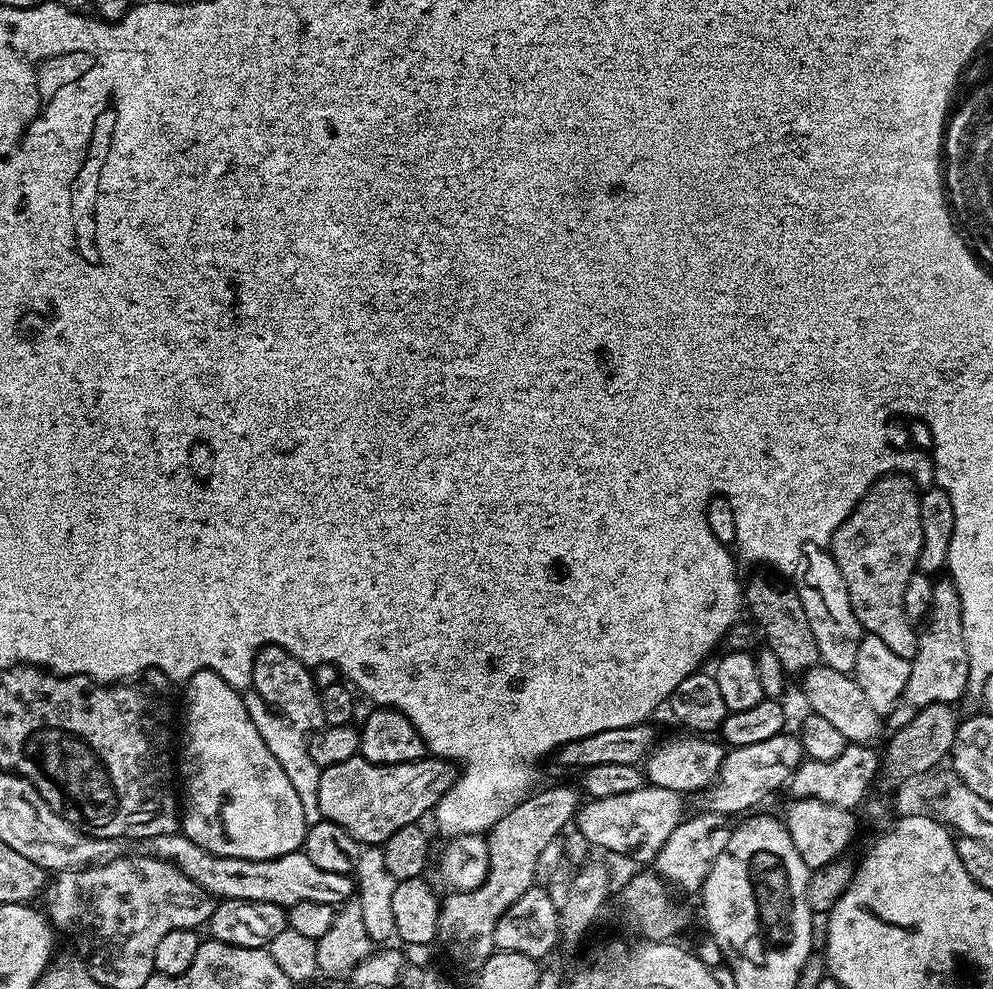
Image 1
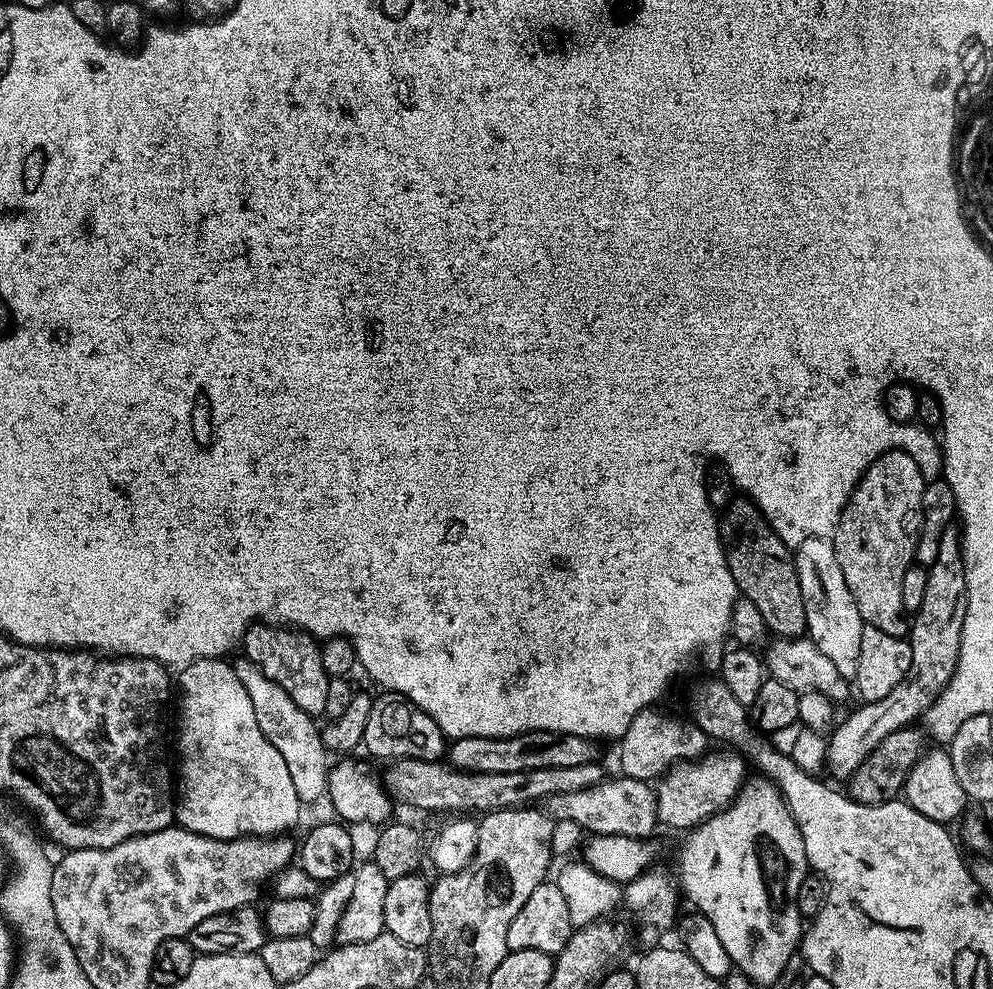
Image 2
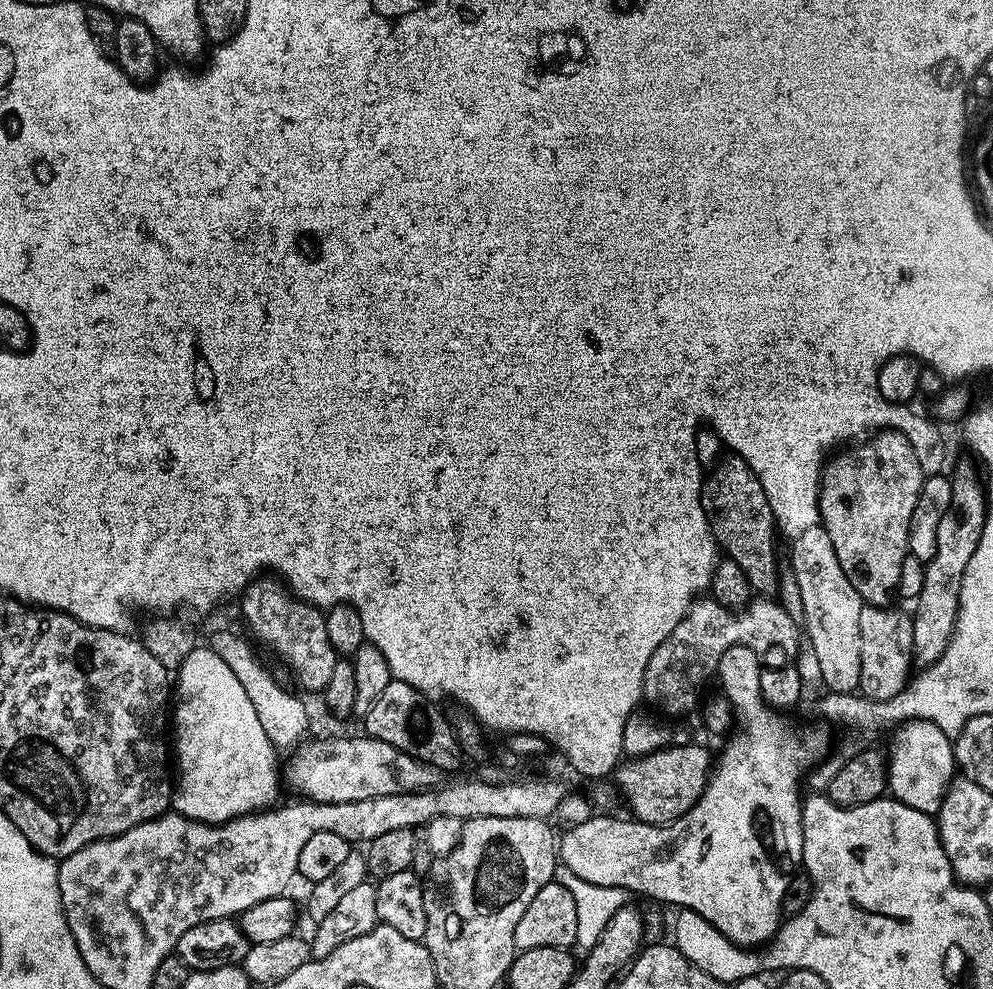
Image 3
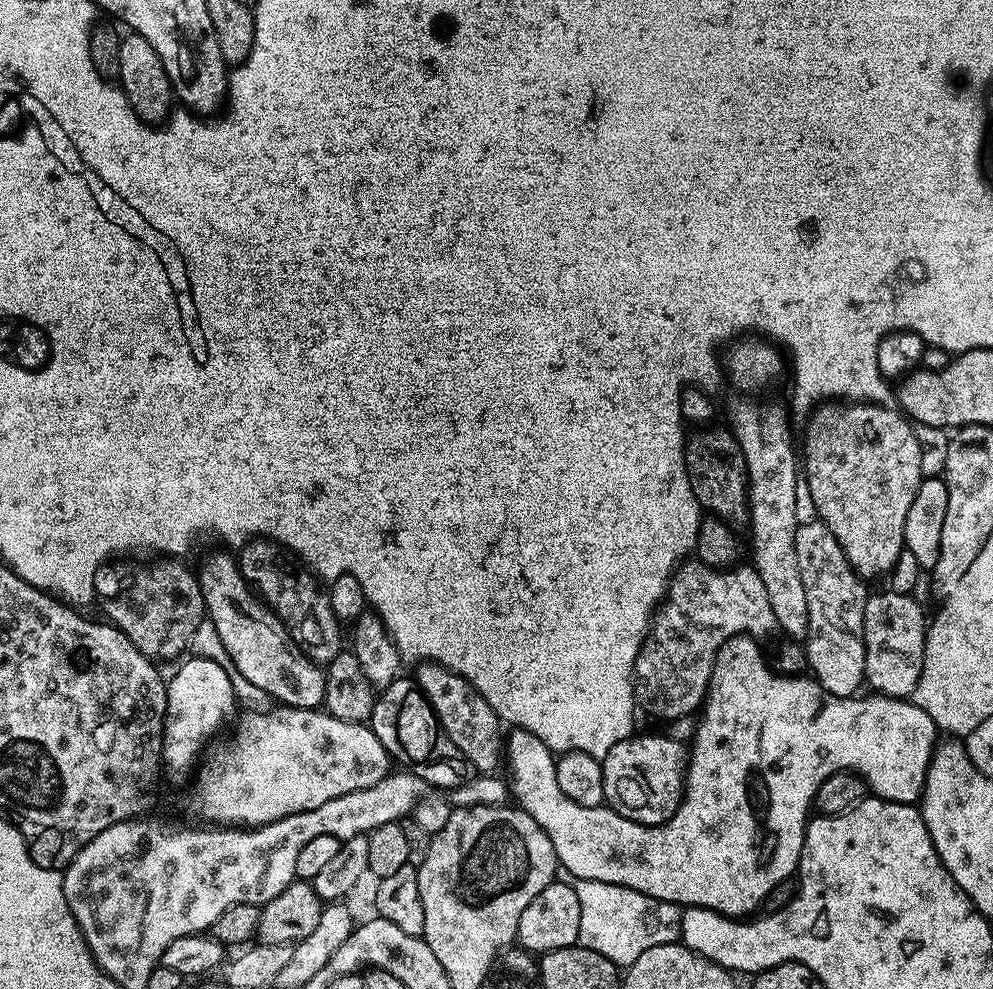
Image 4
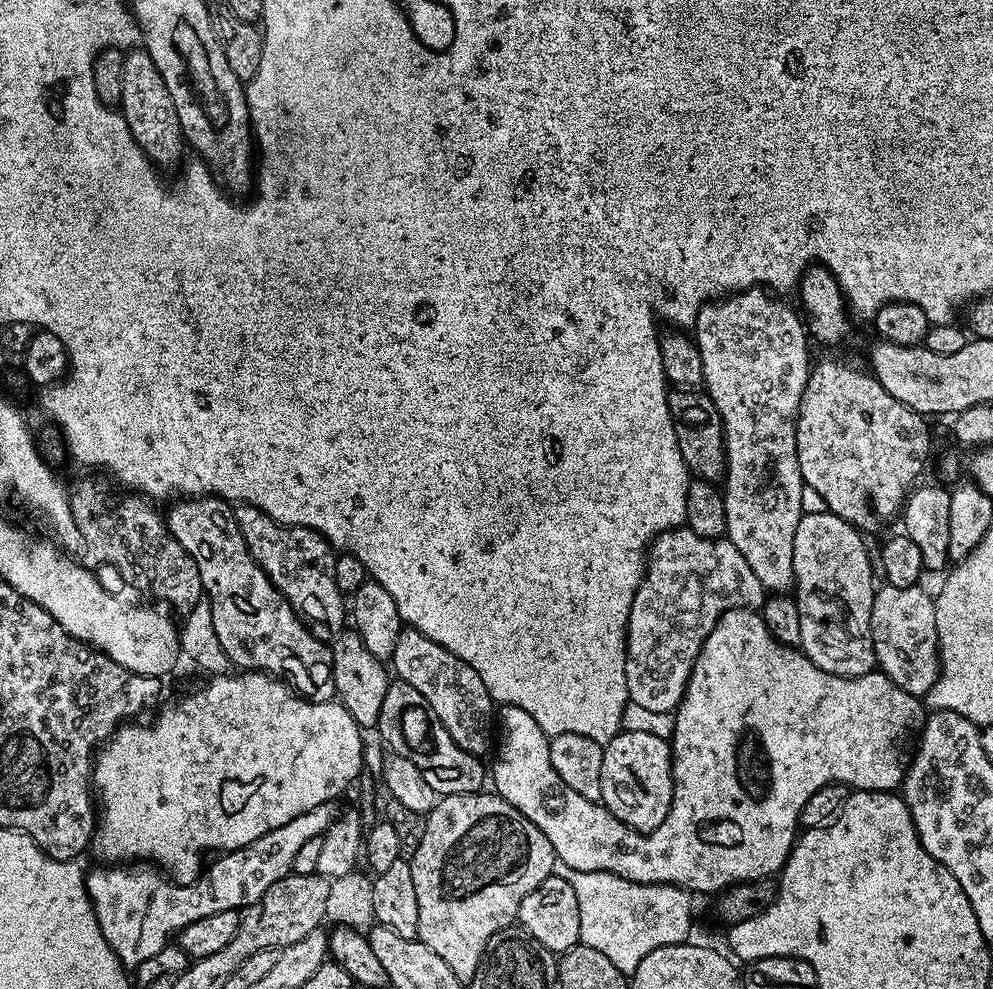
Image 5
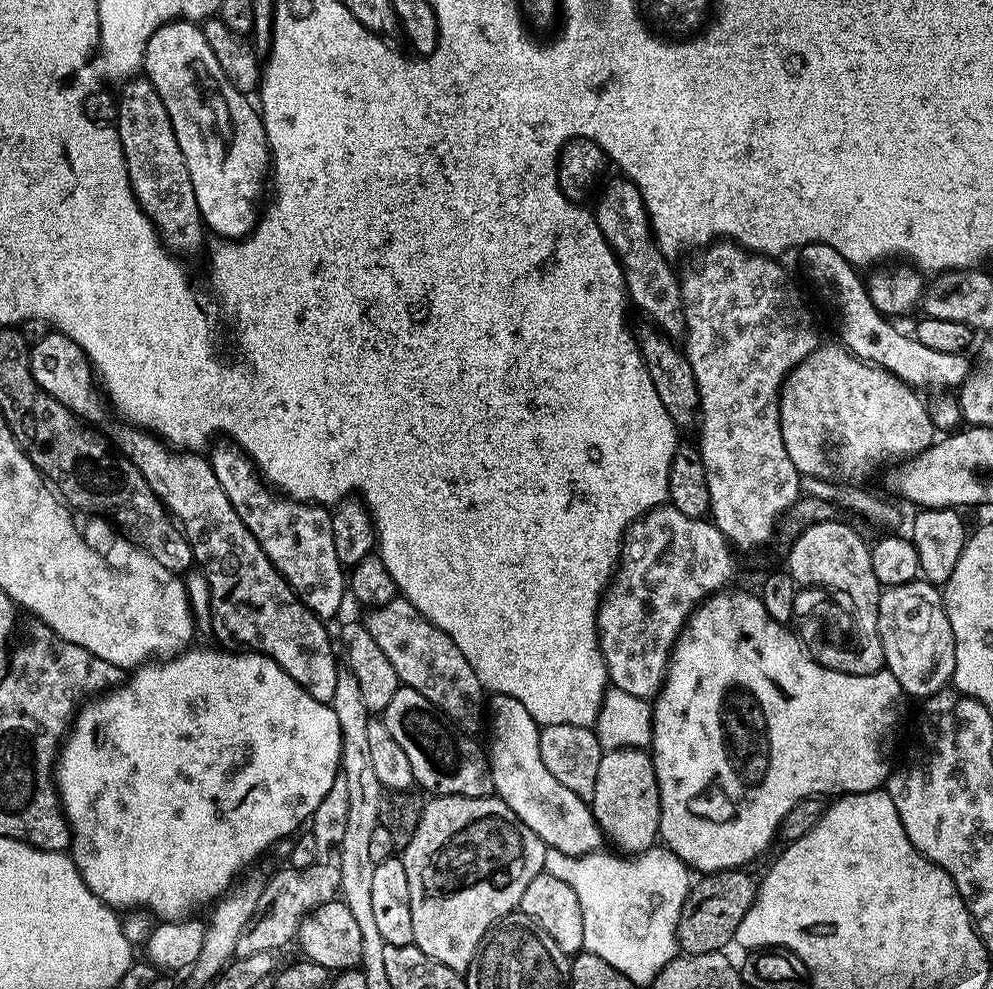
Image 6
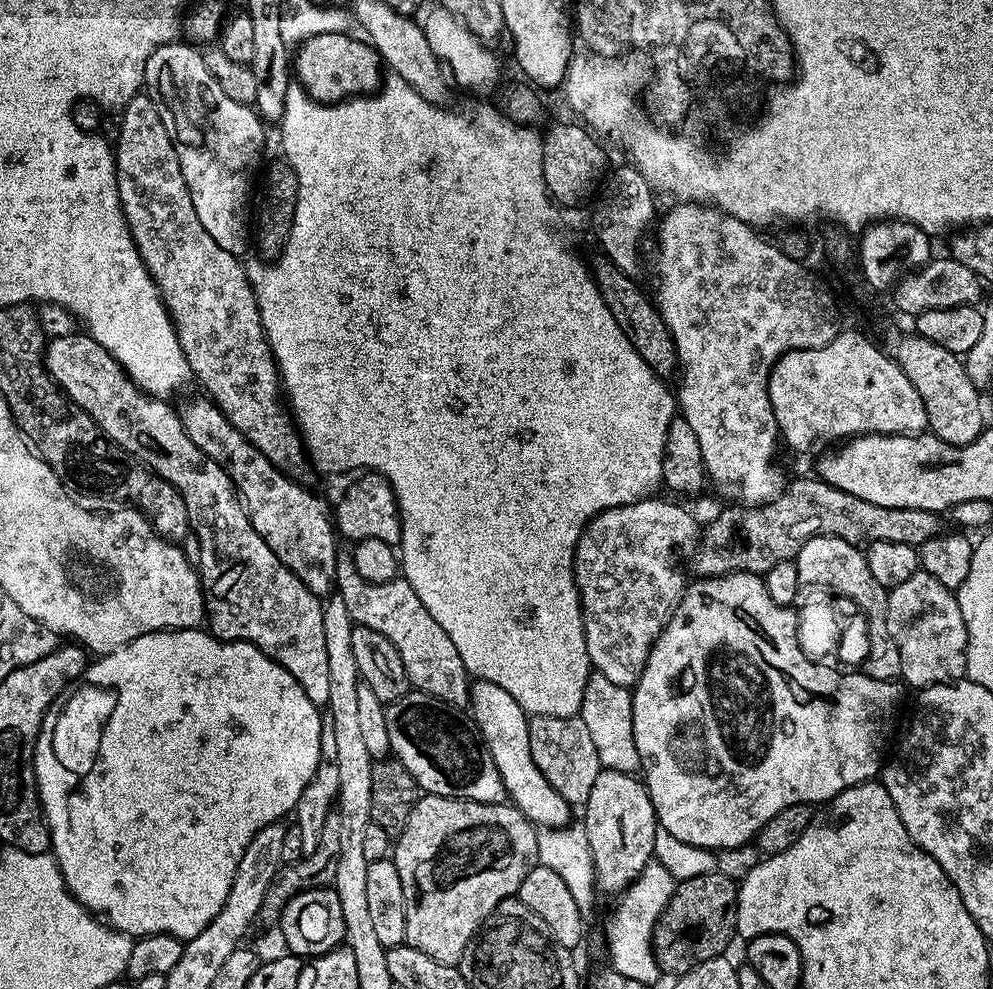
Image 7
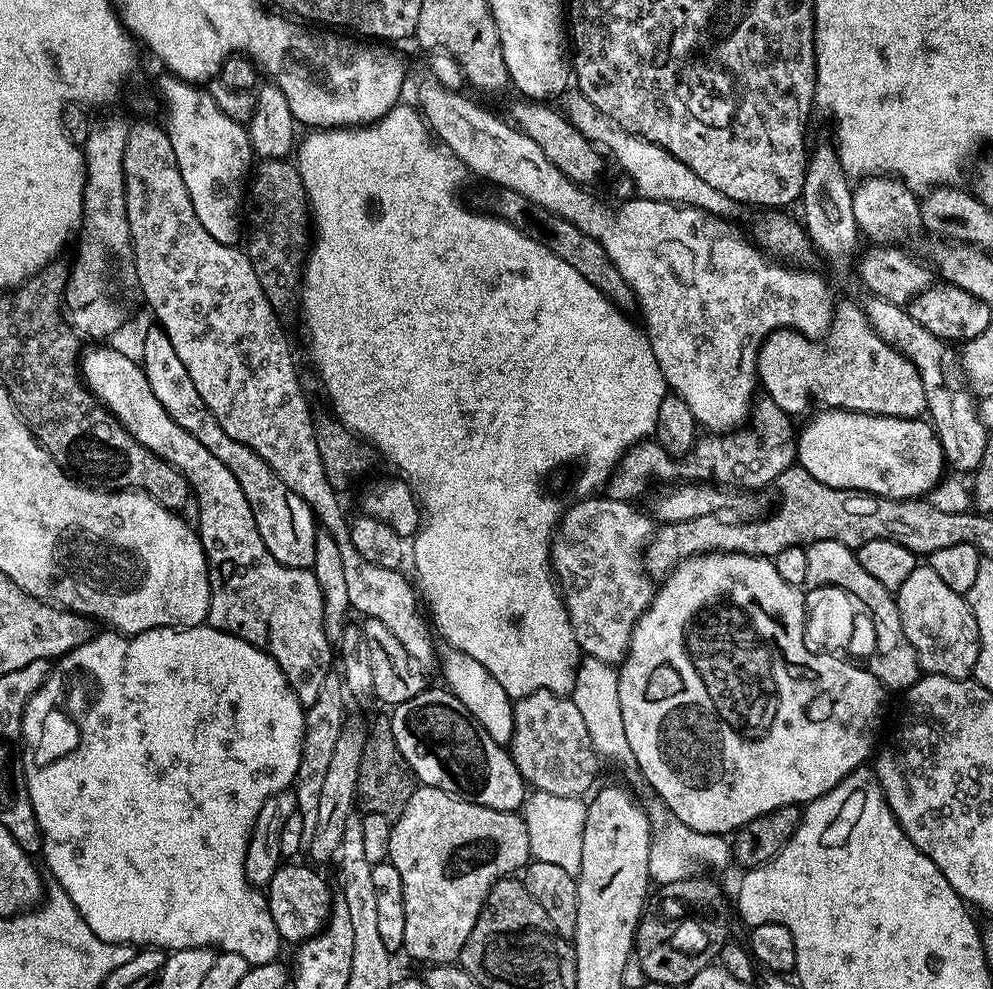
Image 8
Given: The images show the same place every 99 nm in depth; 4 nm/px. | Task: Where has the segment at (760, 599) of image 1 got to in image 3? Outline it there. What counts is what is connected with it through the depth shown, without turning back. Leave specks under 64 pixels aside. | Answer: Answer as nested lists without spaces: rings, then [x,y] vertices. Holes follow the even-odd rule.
[[[725,455],[707,473],[704,489],[700,493],[702,494],[702,510],[706,510],[708,524],[712,527],[712,538],[716,540],[719,551],[724,553],[727,559],[738,562],[738,568],[742,570],[742,574],[746,574],[753,593],[764,598],[771,597],[779,589],[782,575],[780,564],[776,561],[776,534],[778,535],[778,532],[774,527],[772,507],[766,498],[766,490],[754,474],[754,470],[750,470],[750,466],[741,456]]]

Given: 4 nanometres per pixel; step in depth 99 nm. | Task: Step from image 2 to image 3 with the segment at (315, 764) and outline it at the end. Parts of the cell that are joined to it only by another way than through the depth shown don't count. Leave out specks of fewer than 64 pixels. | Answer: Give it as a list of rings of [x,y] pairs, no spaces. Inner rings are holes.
[[[216,632],[210,640],[210,647],[237,675],[238,682],[246,687],[246,694],[249,695],[250,702],[254,703],[254,710],[258,713],[262,730],[266,732],[266,736],[270,738],[272,744],[282,752],[286,749],[286,751],[295,749],[307,737],[308,710],[305,704],[298,697],[286,692],[279,682],[270,676],[244,639]]]

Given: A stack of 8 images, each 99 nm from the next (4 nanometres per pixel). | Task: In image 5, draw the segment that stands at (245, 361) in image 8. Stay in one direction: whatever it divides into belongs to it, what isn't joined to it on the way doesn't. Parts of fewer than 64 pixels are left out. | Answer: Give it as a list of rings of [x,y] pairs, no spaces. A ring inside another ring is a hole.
[[[138,49],[127,51],[119,67],[122,98],[118,111],[126,118],[126,126],[130,126],[134,142],[138,142],[140,149],[147,154],[153,164],[179,165],[180,155],[186,152],[186,141],[184,129],[178,122],[178,110],[174,110],[174,98],[170,98],[170,90],[166,90],[166,82],[162,82],[162,74],[154,64],[154,60],[150,58],[147,49]],[[408,628],[401,631],[394,646],[390,668],[395,675],[396,672],[400,675],[397,677],[403,683],[418,690],[418,694],[427,702],[430,710],[434,710],[442,726],[446,726],[450,738],[454,738],[454,742],[458,742],[462,750],[472,756],[487,757],[488,747],[489,752],[493,747],[494,701],[486,690],[486,682],[478,678],[478,670],[474,670],[474,666],[462,662],[462,658],[446,650],[446,646],[438,646],[438,642],[426,638],[426,634],[422,634],[417,628]]]

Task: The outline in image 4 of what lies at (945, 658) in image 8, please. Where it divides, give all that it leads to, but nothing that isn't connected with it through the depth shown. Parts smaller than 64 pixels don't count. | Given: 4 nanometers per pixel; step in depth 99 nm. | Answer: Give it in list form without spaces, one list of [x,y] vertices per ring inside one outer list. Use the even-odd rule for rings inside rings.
[[[873,591],[866,602],[864,615],[864,678],[873,693],[882,696],[911,697],[918,686],[924,661],[926,616],[915,595],[907,592]]]

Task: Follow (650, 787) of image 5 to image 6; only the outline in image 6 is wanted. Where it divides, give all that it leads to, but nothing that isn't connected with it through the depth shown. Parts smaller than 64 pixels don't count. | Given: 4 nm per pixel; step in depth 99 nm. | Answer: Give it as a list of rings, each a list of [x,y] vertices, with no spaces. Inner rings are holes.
[[[643,747],[620,748],[603,753],[601,761],[598,762],[597,777],[594,781],[590,815],[604,833],[607,843],[617,844],[621,848],[617,848],[621,853],[639,854],[657,843],[660,835],[660,791],[652,757]]]

